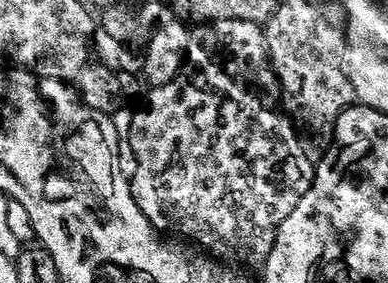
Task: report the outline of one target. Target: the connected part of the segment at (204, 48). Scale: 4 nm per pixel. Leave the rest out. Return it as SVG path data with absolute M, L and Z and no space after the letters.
M219 19L198 24L189 34L189 46L186 47L181 69L169 83L150 88L144 97L145 102L133 109L130 127L130 143L135 153L137 168L129 186L139 211L147 215L149 222L158 231L170 229L171 232L181 236L178 238L188 239L190 242L198 241L198 243L193 243L198 246L206 245L206 247L201 247L222 262L232 263L237 267L245 267L241 265L264 266L267 255L271 255L273 235L277 226L283 223L283 219L287 219L287 215L291 215L291 211L295 211L295 203L299 203L299 199L307 195L307 187L311 187L315 168L314 162L309 161L307 155L303 155L303 147L297 138L297 130L294 129L289 114L283 108L281 86L277 83L277 73L273 70L273 64L269 62L269 52L265 49L264 28L258 22L247 19Z

